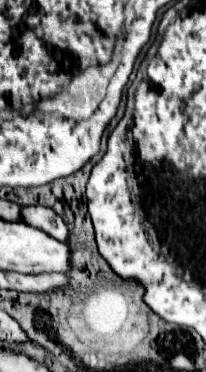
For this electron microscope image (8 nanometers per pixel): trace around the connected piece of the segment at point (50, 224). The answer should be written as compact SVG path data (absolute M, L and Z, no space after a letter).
M24 206L22 216L24 216L26 224L44 230L46 234L50 234L52 238L56 238L60 242L64 242L68 238L66 222L62 220L62 216L58 216L48 206Z

